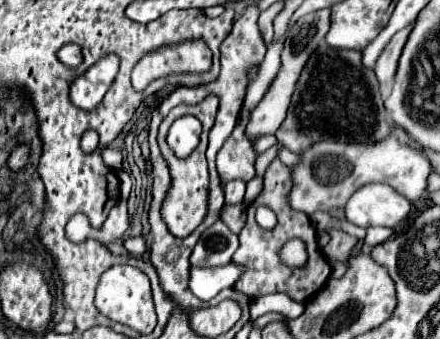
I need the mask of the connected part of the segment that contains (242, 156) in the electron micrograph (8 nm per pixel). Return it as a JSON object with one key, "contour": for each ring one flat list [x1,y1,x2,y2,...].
{"contour":[[242,109,230,139,226,139,224,147,218,151,216,169,218,169,218,175,222,181,230,181,230,179,250,181,254,177,252,169,248,171,248,145,250,145,250,141,244,133,248,121,250,121,250,111]]}

